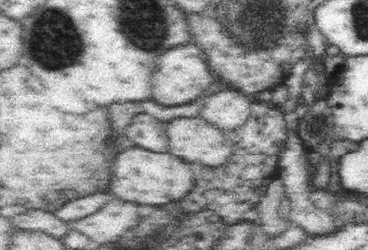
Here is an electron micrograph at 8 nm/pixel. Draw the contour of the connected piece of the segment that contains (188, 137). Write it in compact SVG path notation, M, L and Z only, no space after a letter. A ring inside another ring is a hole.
M198 116L166 123L170 153L184 159L186 163L196 163L192 167L208 165L216 168L224 165L232 155L225 134L225 131Z

